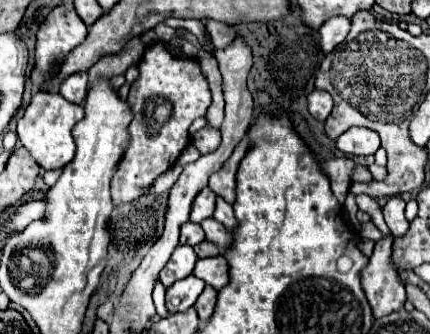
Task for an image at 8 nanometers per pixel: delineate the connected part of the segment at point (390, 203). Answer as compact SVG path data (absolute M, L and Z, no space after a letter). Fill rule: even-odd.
M398 195L390 197L386 201L386 205L384 205L384 219L386 219L386 225L390 227L394 237L406 233L408 221L404 217L404 207L406 207L406 201L402 197L398 197Z

